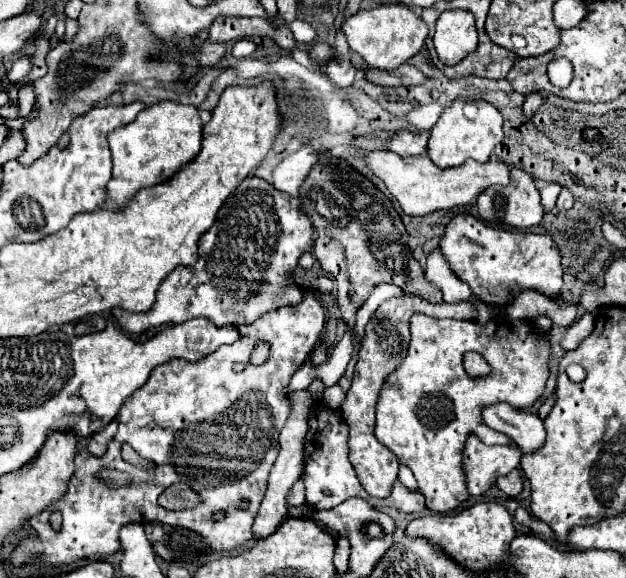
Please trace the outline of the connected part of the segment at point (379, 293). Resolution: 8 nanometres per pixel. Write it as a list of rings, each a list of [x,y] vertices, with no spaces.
[[[382,283],[375,286],[371,290],[371,293],[366,302],[372,302],[372,304],[376,306],[377,310],[384,301],[395,296],[400,296],[401,294],[404,294],[404,291],[400,287],[397,287],[396,285],[391,283]]]

